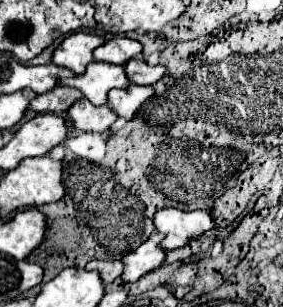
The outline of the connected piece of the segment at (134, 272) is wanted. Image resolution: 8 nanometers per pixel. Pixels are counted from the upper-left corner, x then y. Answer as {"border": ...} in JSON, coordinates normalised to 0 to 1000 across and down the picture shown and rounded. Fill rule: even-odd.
{"border":[[[548,756],[519,788],[505,788],[484,814],[456,821],[435,840],[442,886],[428,906],[442,919],[484,919],[498,899],[555,879],[576,860],[583,814],[569,808],[569,782],[576,782],[576,762]]]}

